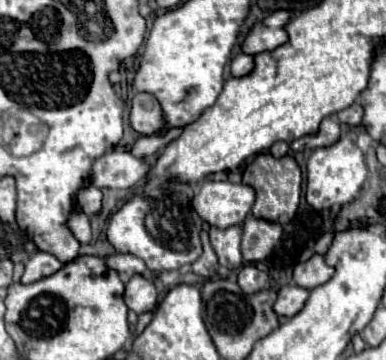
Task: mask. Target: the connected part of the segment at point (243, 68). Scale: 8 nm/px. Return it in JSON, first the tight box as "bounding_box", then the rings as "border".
{"bounding_box":[230,54,254,76],"border":[[[238,54],[238,56],[232,60],[232,66],[230,66],[232,76],[244,76],[244,74],[248,74],[252,68],[254,68],[254,62],[252,62],[252,56],[248,56],[248,54]]]}

